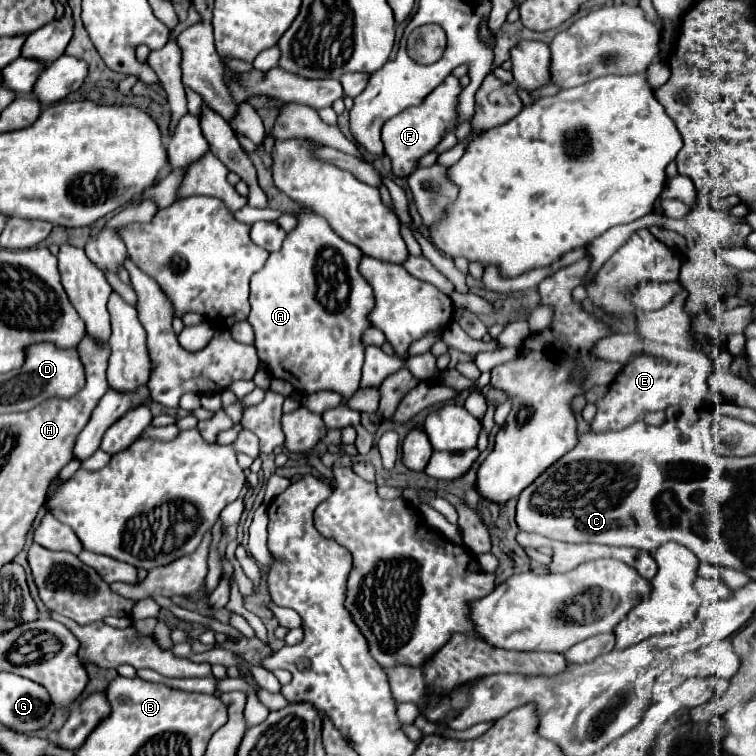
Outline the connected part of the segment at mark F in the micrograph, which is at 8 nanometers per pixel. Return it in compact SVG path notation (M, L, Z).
M446 76L446 80L434 88L422 104L410 106L404 112L396 114L382 126L382 144L384 152L392 158L392 168L396 176L408 176L414 170L414 164L420 156L428 154L438 146L438 142L452 130L456 120L456 100L462 86L458 78Z

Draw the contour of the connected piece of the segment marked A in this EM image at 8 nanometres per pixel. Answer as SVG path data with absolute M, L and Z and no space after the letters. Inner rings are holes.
M302 208L300 212L296 212L296 226L294 226L294 230L290 230L290 232L286 234L284 244L282 244L282 250L270 254L270 258L268 258L266 264L264 264L264 268L262 268L260 272L256 272L256 274L252 276L252 280L250 280L250 304L252 304L252 310L250 310L248 322L252 324L254 334L256 334L254 346L256 346L256 350L258 350L258 358L268 366L272 378L288 380L296 390L306 392L306 394L312 394L312 392L318 392L318 390L334 390L334 392L340 392L340 394L344 396L344 400L348 400L348 398L358 390L358 384L360 384L360 370L362 370L362 362L364 362L364 346L360 344L360 336L362 336L362 332L368 328L366 316L368 316L368 312L370 312L372 306L374 306L372 288L370 288L368 282L358 274L360 258L362 258L360 248L356 248L354 244L342 240L342 238L328 226L328 222L326 222L322 216L318 216L316 212L312 212L312 210L308 210L308 208Z

